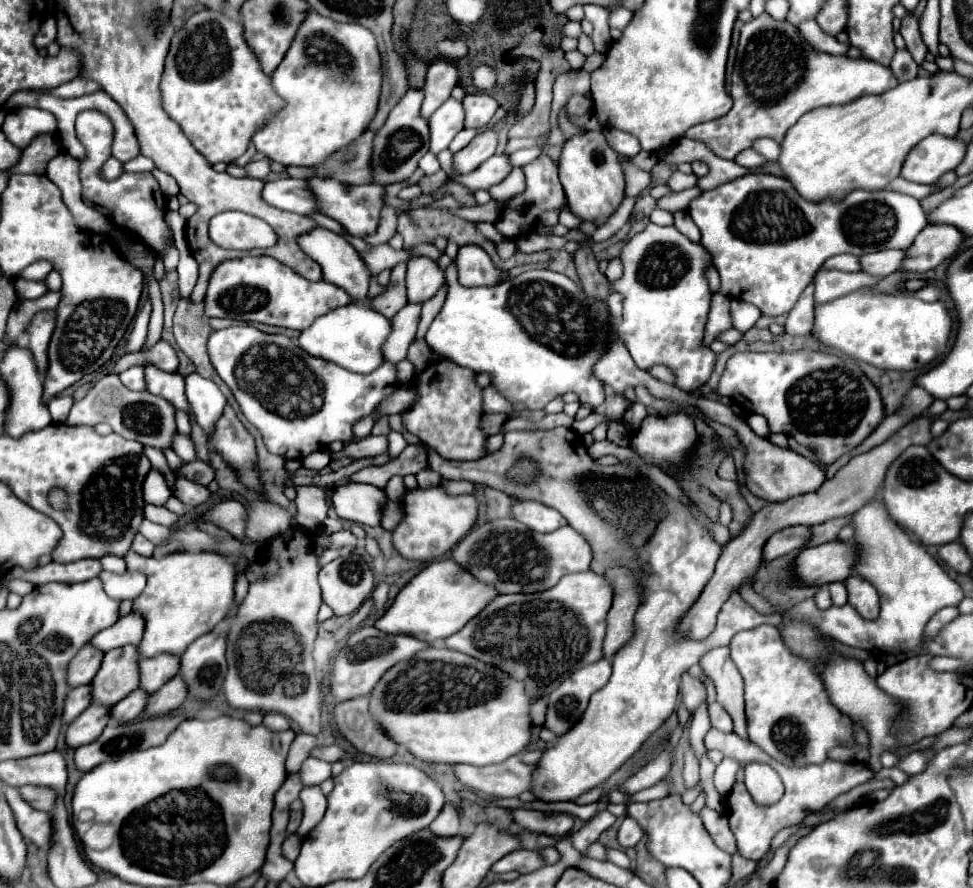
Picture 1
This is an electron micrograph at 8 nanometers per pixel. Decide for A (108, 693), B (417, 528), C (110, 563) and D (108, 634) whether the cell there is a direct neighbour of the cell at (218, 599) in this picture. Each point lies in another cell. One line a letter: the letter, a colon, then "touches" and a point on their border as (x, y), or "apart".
A: touches (138, 652)
B: apart
C: touches (125, 563)
D: touches (143, 622)

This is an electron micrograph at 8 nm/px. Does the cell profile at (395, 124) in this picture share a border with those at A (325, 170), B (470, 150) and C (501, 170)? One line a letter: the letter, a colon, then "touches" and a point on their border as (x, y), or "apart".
A: touches (371, 157)
B: apart
C: apart

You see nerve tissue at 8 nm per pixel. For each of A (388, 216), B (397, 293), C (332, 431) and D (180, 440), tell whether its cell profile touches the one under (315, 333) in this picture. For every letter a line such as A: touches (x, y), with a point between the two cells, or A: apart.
A: apart
B: touches (377, 311)
C: touches (334, 362)
D: apart

